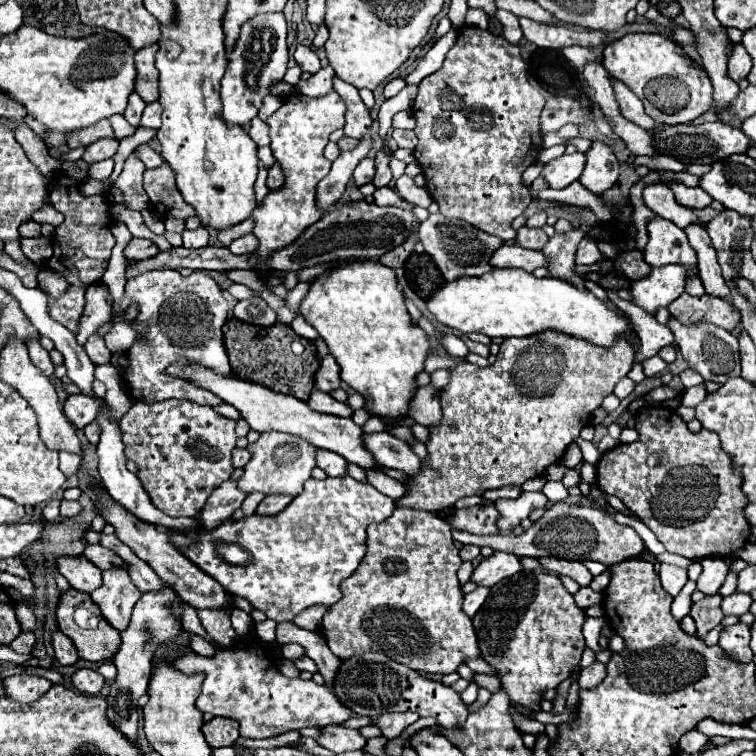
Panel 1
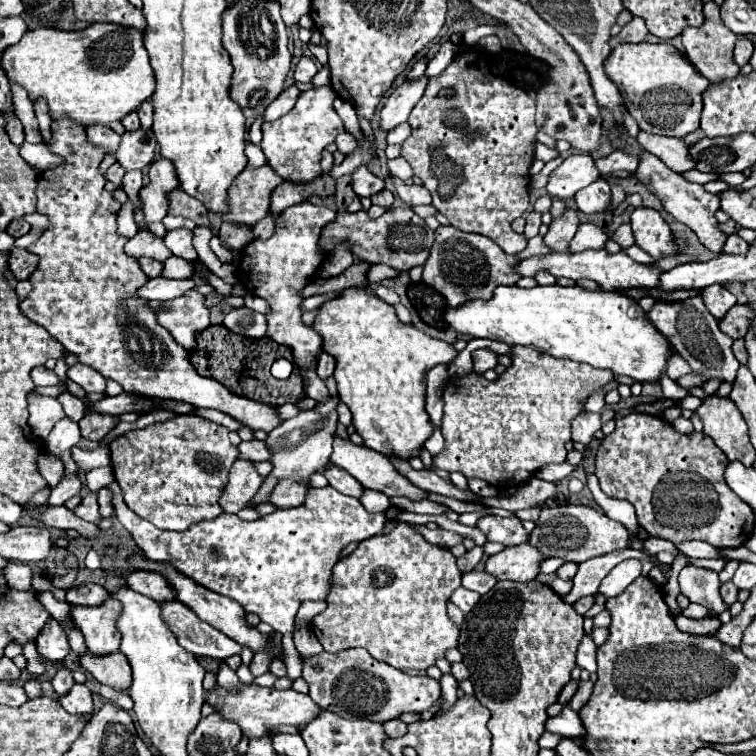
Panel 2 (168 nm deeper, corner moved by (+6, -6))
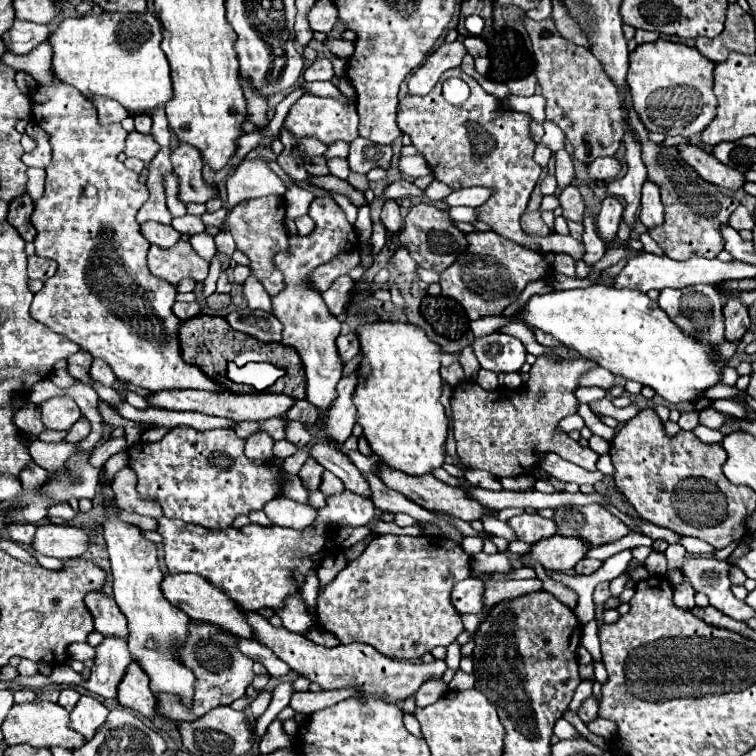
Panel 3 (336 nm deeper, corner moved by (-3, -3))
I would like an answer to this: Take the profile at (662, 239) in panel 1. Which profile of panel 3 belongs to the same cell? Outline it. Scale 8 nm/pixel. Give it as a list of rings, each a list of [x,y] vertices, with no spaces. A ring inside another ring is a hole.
[[[649,180],[643,184],[639,220],[643,222],[645,228],[655,228],[663,224],[663,204],[659,198],[659,190]]]

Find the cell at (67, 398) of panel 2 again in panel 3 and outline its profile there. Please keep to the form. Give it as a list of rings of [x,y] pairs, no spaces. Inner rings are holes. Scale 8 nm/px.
[[[81,416],[81,418],[75,422],[75,426],[69,430],[67,442],[81,442],[89,432],[91,432],[91,422],[89,422],[85,416]]]

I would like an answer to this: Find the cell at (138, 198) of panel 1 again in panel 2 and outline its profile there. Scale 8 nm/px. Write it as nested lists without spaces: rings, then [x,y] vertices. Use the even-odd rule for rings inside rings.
[[[132,131],[124,133],[118,151],[114,153],[118,163],[126,169],[144,169],[154,161],[154,149],[156,149],[156,137],[152,131]]]

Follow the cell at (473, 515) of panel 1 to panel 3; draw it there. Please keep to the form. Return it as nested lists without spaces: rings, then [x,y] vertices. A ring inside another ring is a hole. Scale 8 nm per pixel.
[[[519,514],[513,516],[507,524],[515,530],[515,536],[527,544],[535,544],[555,534],[555,522],[545,520],[539,514]]]

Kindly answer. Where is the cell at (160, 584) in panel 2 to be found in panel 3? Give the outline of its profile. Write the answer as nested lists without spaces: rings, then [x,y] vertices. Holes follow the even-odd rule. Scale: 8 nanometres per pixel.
[[[167,574],[167,576],[163,576],[161,590],[163,590],[163,596],[173,606],[181,608],[193,620],[207,620],[207,622],[223,626],[225,630],[229,630],[237,636],[251,638],[251,628],[249,628],[247,620],[243,620],[243,614],[241,614],[239,606],[229,596],[219,592],[219,588],[215,588],[213,584],[207,584],[207,580],[203,580],[201,576],[195,576],[195,574]]]

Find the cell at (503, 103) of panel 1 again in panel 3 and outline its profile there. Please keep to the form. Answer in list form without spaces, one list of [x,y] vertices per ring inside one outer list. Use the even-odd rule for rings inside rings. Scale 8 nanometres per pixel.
[[[461,68],[447,70],[427,98],[405,96],[397,110],[397,124],[401,132],[411,136],[411,144],[427,160],[437,180],[447,184],[451,190],[461,190],[469,186],[491,190],[489,200],[475,208],[479,222],[489,224],[491,230],[495,230],[499,236],[513,240],[527,250],[535,250],[541,254],[565,252],[571,254],[575,260],[581,260],[585,252],[583,242],[577,242],[571,236],[533,238],[525,234],[519,226],[529,196],[541,176],[541,168],[533,162],[533,152],[537,144],[531,138],[531,120],[533,118],[525,112],[505,110],[497,96],[487,94],[481,84],[473,76],[463,74]],[[451,76],[463,78],[471,88],[471,96],[461,106],[447,104],[441,94],[443,80]]]

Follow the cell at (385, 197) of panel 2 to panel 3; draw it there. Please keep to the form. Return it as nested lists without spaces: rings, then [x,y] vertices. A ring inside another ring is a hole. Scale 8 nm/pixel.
[[[387,200],[383,210],[381,210],[381,222],[385,224],[385,228],[389,232],[397,232],[403,226],[403,218],[401,218],[401,208],[395,200]]]

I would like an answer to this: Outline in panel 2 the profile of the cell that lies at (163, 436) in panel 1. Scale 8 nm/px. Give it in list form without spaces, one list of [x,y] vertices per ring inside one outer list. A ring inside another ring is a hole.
[[[180,415],[120,435],[110,443],[110,451],[126,505],[156,527],[186,531],[194,523],[222,515],[220,495],[228,471],[238,459],[238,447],[230,443],[226,427],[196,415]]]

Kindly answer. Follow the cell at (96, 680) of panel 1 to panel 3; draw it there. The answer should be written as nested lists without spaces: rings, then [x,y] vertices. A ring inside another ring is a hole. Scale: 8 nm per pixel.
[[[83,694],[75,708],[71,710],[71,728],[81,732],[85,740],[91,740],[95,730],[105,722],[107,712],[109,710],[103,706],[103,702],[89,694]]]

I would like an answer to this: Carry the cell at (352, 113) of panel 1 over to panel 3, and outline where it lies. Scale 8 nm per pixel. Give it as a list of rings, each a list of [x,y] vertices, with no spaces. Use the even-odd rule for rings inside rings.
[[[355,138],[351,144],[349,144],[349,156],[347,156],[347,162],[351,166],[353,172],[359,172],[359,174],[367,174],[373,166],[383,166],[387,168],[389,162],[391,162],[391,148],[389,146],[381,146],[381,144],[375,144],[367,138]]]

